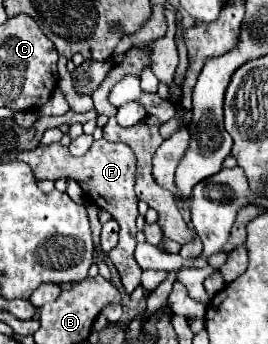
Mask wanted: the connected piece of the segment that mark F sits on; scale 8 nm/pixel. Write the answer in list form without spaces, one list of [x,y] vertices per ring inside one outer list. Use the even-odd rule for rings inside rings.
[[[105,138],[93,142],[91,150],[85,156],[71,156],[69,148],[63,144],[49,144],[49,146],[37,146],[35,150],[27,150],[17,156],[21,162],[27,162],[35,170],[37,180],[59,180],[59,178],[75,178],[87,198],[97,204],[99,208],[105,208],[117,222],[119,222],[119,244],[109,252],[109,260],[115,264],[115,268],[121,274],[121,282],[127,294],[131,294],[141,284],[141,268],[135,262],[135,220],[139,216],[137,212],[137,196],[133,192],[135,182],[135,154],[125,144],[107,142]]]

